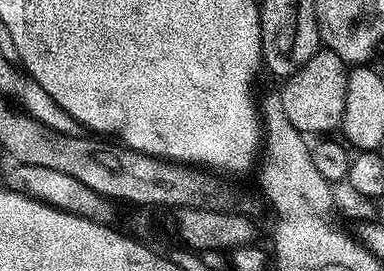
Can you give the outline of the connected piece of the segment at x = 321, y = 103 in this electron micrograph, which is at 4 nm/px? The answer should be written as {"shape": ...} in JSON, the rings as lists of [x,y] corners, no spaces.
{"shape":[[[319,48],[312,60],[304,64],[281,83],[280,93],[284,104],[284,116],[288,116],[292,128],[304,136],[326,136],[337,131],[344,116],[344,96],[348,96],[348,64],[336,52]]]}

